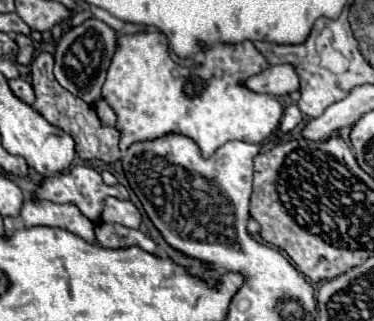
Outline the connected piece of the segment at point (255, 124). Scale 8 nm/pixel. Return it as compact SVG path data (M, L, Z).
M163 33L121 35L103 85L103 99L117 115L115 127L121 133L119 149L125 151L131 143L153 141L169 133L193 139L205 159L227 141L263 143L279 127L283 107L271 95L249 93L241 81L255 75L257 69L267 67L267 59L251 41L211 45L205 49L201 67L181 67L169 57Z

